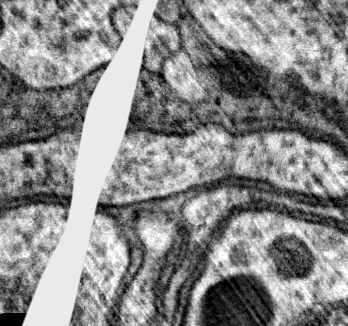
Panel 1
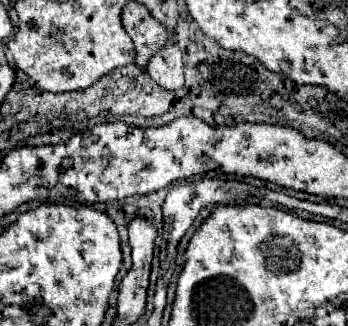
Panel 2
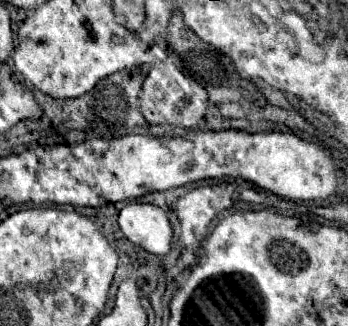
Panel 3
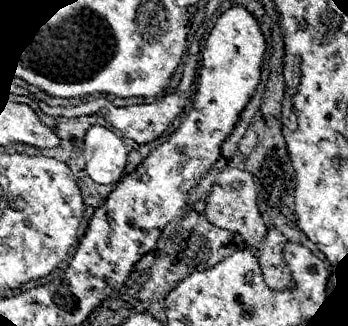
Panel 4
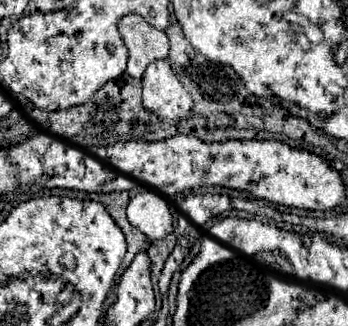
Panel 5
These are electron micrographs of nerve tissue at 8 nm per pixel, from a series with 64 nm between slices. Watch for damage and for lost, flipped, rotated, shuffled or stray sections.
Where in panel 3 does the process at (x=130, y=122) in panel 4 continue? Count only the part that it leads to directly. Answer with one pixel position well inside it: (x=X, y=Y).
(x=197, y=210)

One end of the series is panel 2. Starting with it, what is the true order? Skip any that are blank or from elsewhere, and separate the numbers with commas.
2, 1, 5, 4, 3

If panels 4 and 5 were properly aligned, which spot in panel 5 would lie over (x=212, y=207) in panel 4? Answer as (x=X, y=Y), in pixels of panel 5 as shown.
(x=149, y=119)

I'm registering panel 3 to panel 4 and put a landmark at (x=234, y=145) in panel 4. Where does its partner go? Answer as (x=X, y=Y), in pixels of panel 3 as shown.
(x=221, y=120)

